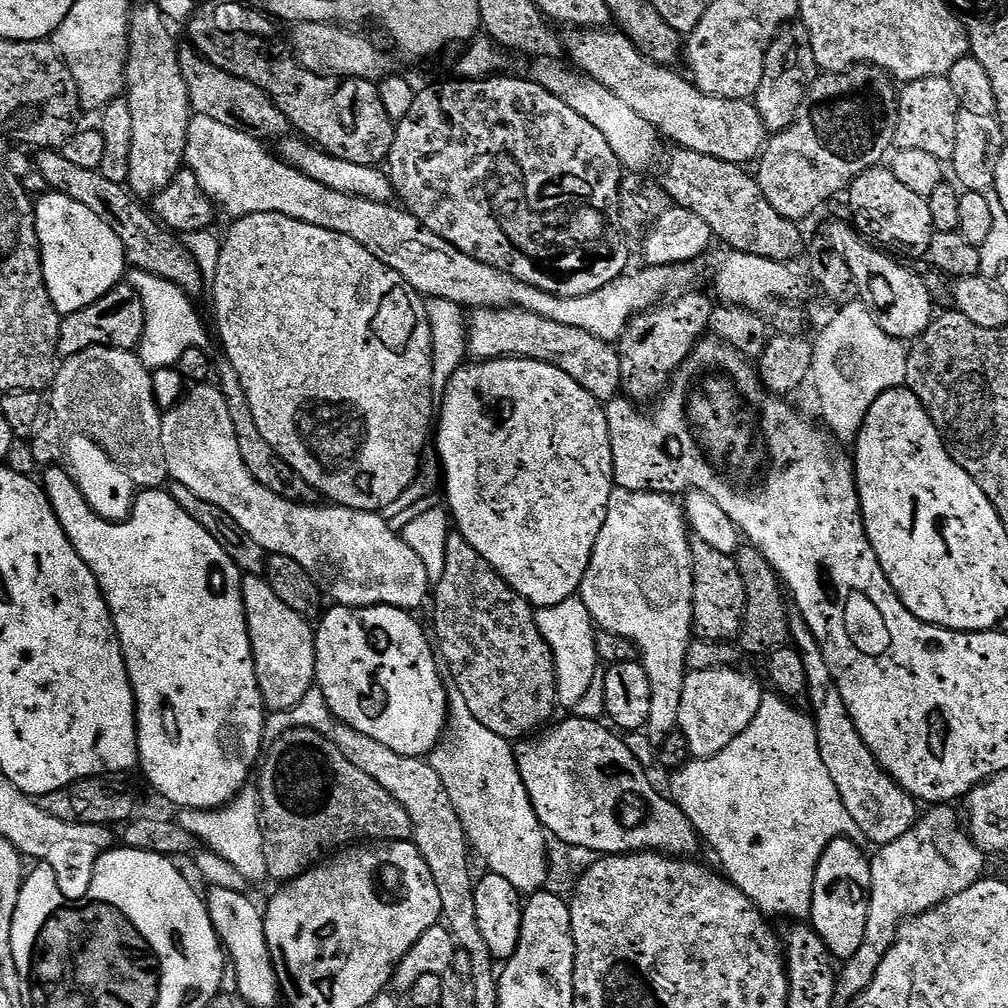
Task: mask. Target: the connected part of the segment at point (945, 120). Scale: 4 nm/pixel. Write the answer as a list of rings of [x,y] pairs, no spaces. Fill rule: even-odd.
[[[947,76],[907,81],[898,92],[895,147],[922,150],[925,154],[934,154],[939,160],[951,161],[961,111],[958,94],[954,94],[954,86],[950,86]]]

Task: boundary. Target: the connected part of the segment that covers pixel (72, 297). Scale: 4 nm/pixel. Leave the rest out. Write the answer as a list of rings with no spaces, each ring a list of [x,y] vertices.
[[[49,191],[35,201],[34,207],[46,290],[50,290],[50,302],[54,302],[61,317],[86,310],[125,279],[122,242],[90,206],[82,206],[82,202],[74,202],[61,192]]]

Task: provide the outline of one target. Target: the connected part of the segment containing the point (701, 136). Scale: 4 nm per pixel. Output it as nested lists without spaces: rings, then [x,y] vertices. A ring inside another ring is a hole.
[[[607,27],[572,28],[568,40],[566,36],[566,52],[572,55],[571,63],[587,79],[606,86],[610,94],[622,98],[622,102],[626,102],[626,106],[630,106],[634,114],[646,118],[646,122],[650,122],[650,126],[654,126],[665,141],[673,140],[671,143],[677,148],[694,150],[698,154],[710,154],[710,158],[718,158],[741,166],[751,165],[751,160],[752,163],[759,161],[760,153],[764,151],[766,143],[766,131],[756,105],[751,99],[731,100],[706,94],[698,90],[687,75],[679,76],[675,72],[677,70],[675,67],[656,64],[622,31],[608,31]]]

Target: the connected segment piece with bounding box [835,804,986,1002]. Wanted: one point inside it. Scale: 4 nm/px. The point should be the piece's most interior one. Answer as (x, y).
(936, 859)

